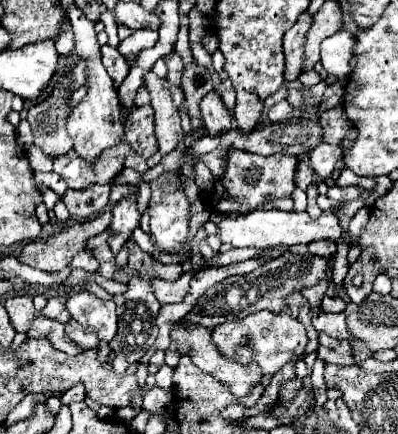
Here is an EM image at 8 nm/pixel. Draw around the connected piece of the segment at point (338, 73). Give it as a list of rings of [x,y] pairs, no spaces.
[[[336,32],[334,36],[322,42],[322,66],[328,74],[334,74],[338,80],[346,82],[350,78],[350,58],[354,42],[346,32]]]

